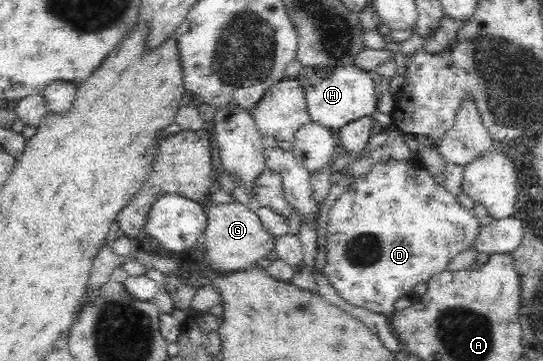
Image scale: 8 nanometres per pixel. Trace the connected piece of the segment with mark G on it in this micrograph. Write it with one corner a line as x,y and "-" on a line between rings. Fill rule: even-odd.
236,199
233,202
206,206
207,224
205,235
205,260
217,271
238,271
254,266
261,258
274,250
275,236
269,235
257,217
254,206
245,206

